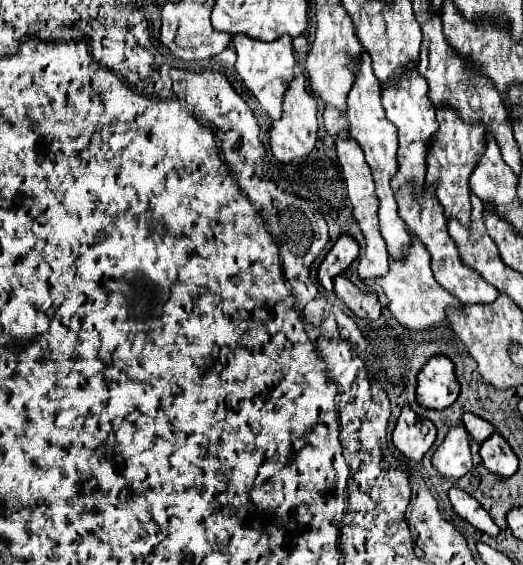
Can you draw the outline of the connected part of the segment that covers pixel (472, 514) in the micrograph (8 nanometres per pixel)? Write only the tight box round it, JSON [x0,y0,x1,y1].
[450,488,500,536]

